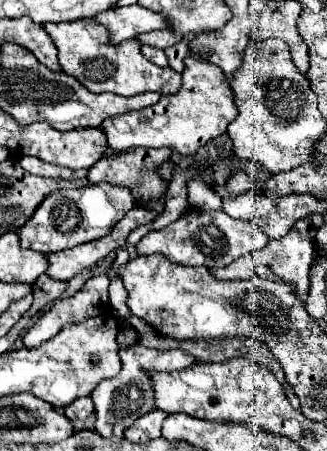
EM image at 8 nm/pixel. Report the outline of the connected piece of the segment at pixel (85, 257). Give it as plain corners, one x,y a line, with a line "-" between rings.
135,207
131,209
131,213
127,213
127,217
123,217
123,221
119,221
119,225
115,225
115,229
111,229
107,237
89,241
87,245
77,245
75,249
63,249
63,253
47,253
45,255
47,275
55,277
57,281
73,279
73,275
77,275
85,267
93,267
97,261
107,257
111,251
123,247
129,231
153,221
155,217
157,213
143,209
143,207

